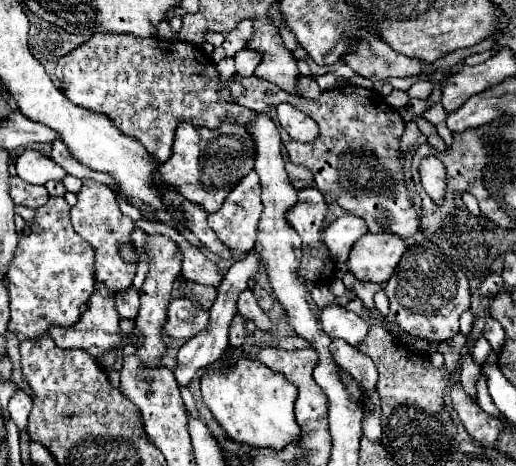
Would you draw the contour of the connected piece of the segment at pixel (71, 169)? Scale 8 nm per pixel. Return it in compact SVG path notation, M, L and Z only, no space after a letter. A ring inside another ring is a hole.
M54 140L54 142L52 142L50 158L52 158L56 164L60 164L60 166L66 170L66 174L70 174L70 176L76 176L76 178L92 178L92 180L98 180L98 182L102 182L102 184L106 184L106 186L110 186L110 188L116 188L116 186L114 186L114 180L112 180L108 174L102 174L102 172L90 170L88 166L82 166L82 164L68 152L68 148L64 146L62 140Z

